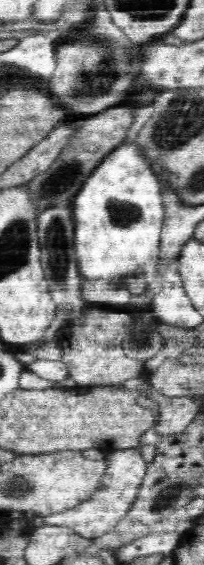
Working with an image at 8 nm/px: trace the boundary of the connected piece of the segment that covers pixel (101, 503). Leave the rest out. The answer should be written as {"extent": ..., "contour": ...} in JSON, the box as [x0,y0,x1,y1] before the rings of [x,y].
{"extent":[45,447,147,540],"contour":[[[138,447],[110,451],[106,453],[104,462],[106,462],[106,469],[100,475],[98,487],[92,491],[92,495],[88,495],[88,499],[80,501],[72,509],[47,515],[45,517],[46,525],[70,527],[78,535],[92,540],[104,535],[104,533],[113,531],[116,525],[122,521],[124,515],[128,515],[128,511],[133,506],[142,487],[143,478],[147,470],[141,451]]]}

